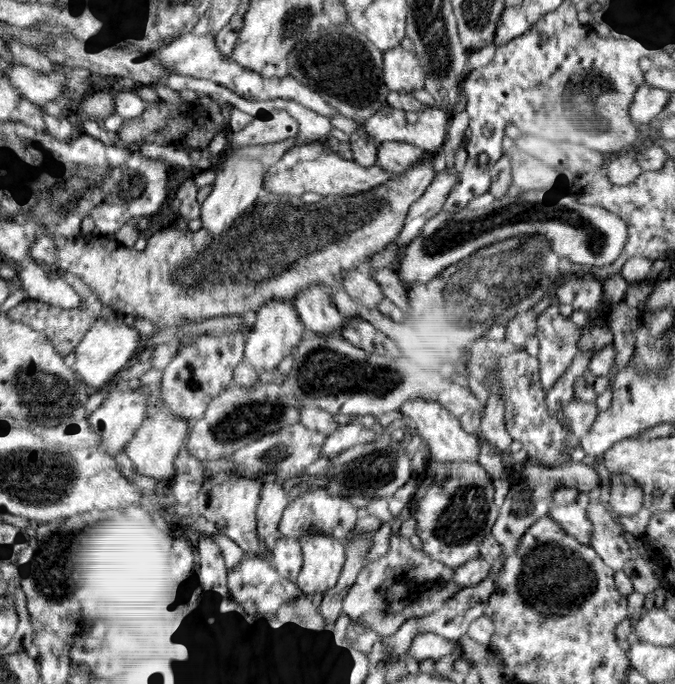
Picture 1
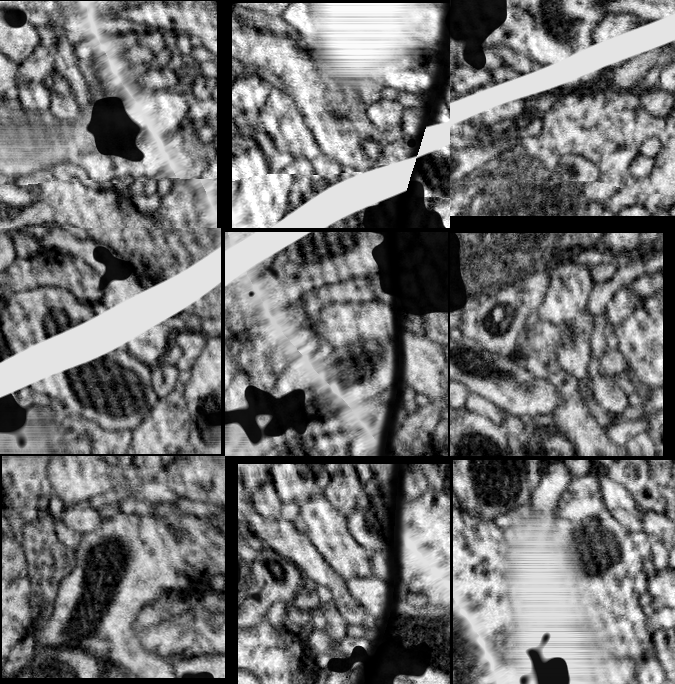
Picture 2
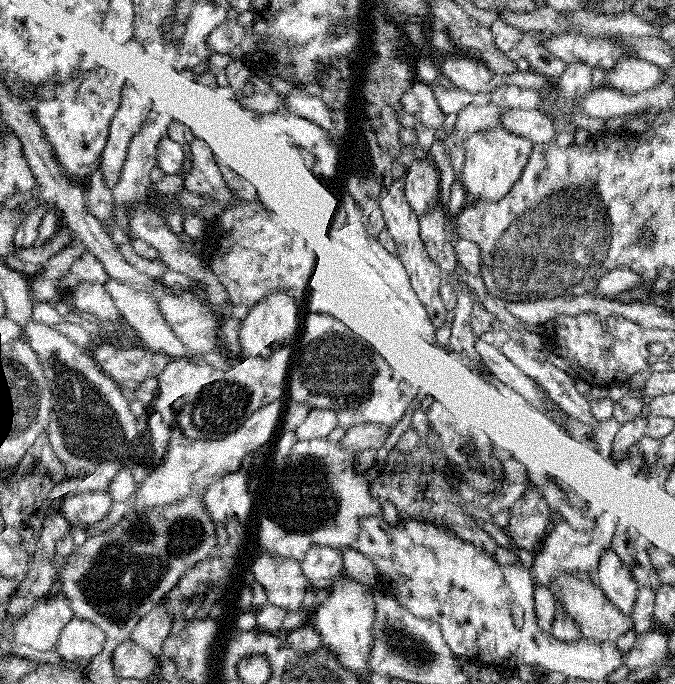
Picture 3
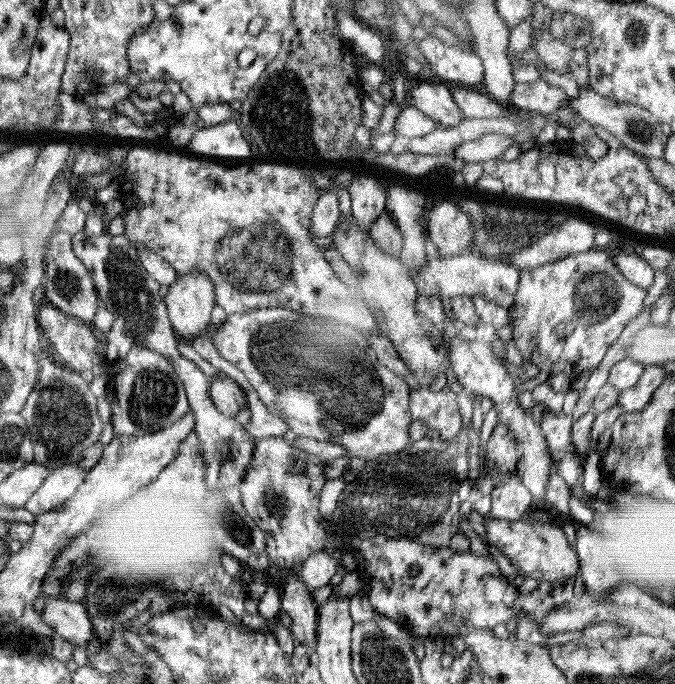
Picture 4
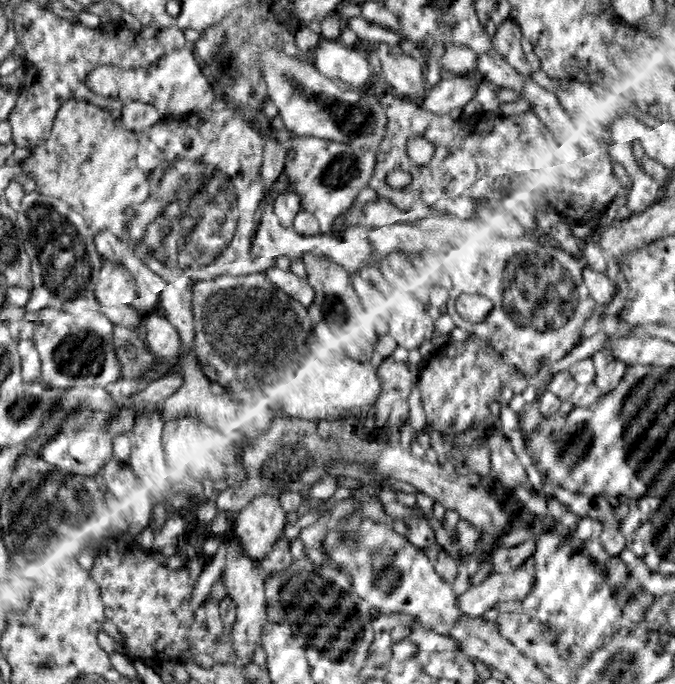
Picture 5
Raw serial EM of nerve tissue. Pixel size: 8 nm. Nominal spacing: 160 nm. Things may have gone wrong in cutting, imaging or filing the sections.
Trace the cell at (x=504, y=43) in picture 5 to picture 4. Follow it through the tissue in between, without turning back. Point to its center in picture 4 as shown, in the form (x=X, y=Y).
(x=556, y=55)

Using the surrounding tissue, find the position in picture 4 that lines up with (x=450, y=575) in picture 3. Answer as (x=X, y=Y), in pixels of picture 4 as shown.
(x=417, y=570)

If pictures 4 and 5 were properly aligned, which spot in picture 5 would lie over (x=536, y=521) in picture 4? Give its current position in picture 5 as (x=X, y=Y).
(x=490, y=492)

